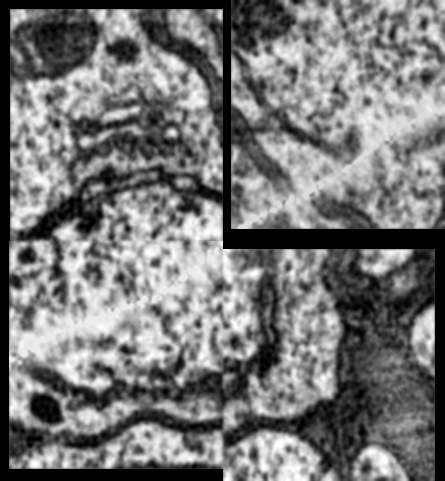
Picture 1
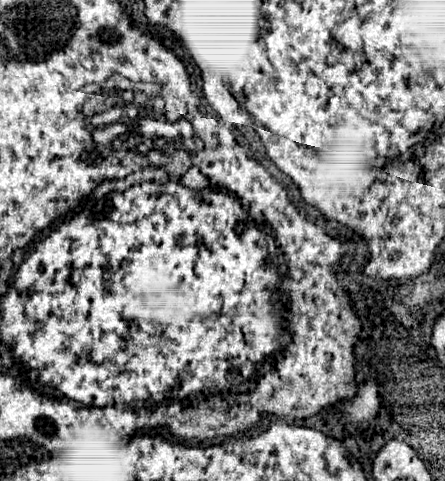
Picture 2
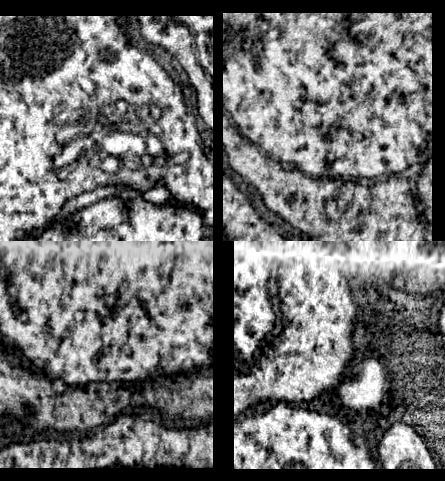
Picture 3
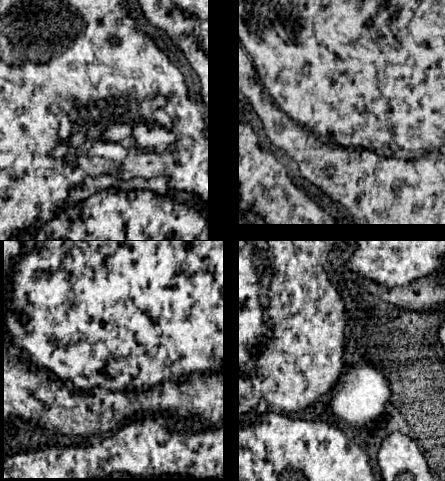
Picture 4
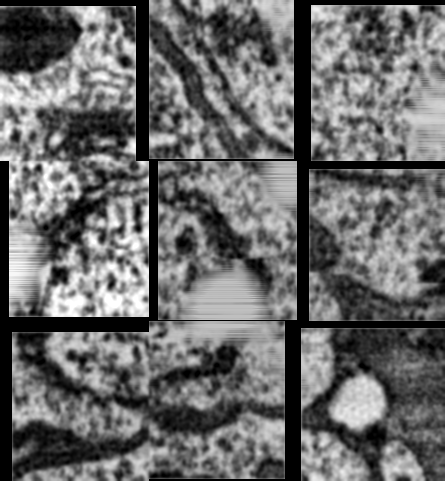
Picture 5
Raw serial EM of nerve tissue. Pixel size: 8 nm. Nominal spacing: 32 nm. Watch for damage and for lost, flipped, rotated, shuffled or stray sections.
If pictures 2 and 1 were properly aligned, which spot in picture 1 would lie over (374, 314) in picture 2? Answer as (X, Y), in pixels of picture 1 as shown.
(354, 315)

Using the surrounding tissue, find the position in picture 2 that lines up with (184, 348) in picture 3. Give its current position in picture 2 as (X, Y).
(201, 365)

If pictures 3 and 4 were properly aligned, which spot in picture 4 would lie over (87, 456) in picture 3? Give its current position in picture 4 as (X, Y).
(93, 465)

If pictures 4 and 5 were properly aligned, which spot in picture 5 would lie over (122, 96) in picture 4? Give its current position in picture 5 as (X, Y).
(113, 103)

